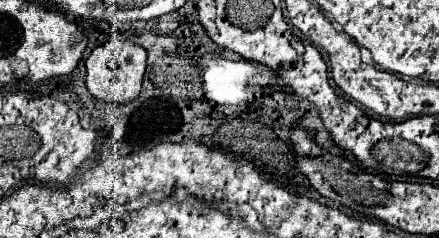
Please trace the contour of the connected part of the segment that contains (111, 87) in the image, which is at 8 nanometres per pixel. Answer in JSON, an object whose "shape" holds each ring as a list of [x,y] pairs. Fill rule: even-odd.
{"shape":[[[112,38],[110,42],[92,50],[92,54],[86,60],[86,70],[88,70],[86,86],[94,98],[124,104],[140,94],[142,76],[146,70],[146,50],[130,40]]]}

